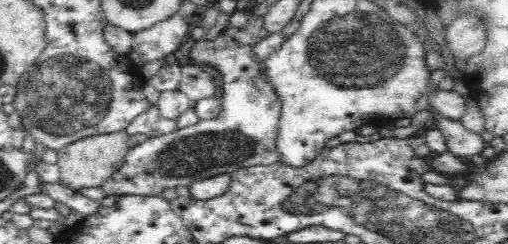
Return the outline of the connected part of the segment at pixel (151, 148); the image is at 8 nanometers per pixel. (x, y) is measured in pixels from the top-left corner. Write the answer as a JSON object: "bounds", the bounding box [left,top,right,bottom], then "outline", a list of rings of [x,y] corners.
{"bounds":[101,17,281,197],"outline":[[[251,17],[249,24],[243,30],[224,29],[225,33],[215,37],[213,41],[195,43],[191,49],[191,57],[198,62],[207,62],[217,67],[223,75],[223,97],[221,97],[222,110],[220,114],[210,120],[199,120],[195,125],[177,128],[173,133],[150,137],[144,143],[130,149],[125,155],[123,166],[115,170],[109,179],[101,185],[104,197],[122,195],[162,196],[162,192],[176,187],[187,187],[194,181],[211,179],[219,174],[232,174],[234,171],[255,165],[272,165],[279,162],[280,156],[276,149],[277,123],[281,101],[274,93],[274,88],[266,81],[262,73],[263,63],[257,63],[252,58],[252,48],[268,34],[264,30],[263,19]]]}

